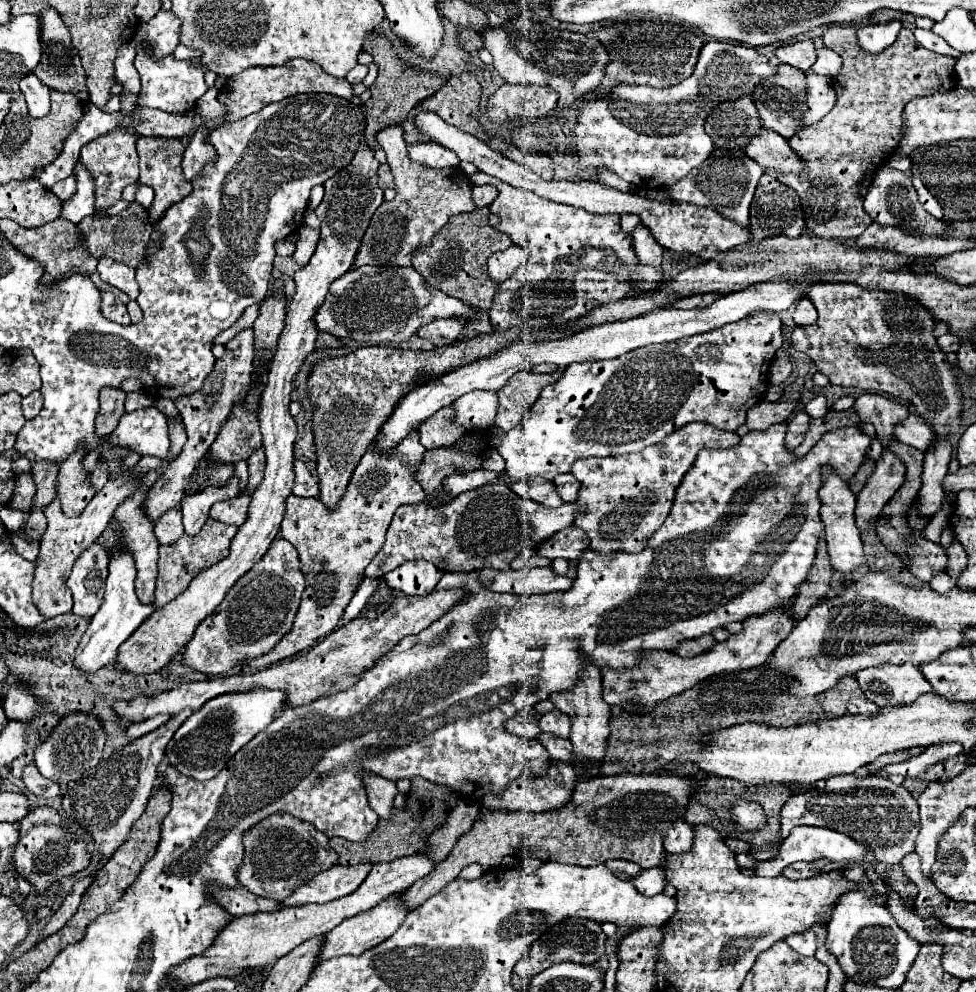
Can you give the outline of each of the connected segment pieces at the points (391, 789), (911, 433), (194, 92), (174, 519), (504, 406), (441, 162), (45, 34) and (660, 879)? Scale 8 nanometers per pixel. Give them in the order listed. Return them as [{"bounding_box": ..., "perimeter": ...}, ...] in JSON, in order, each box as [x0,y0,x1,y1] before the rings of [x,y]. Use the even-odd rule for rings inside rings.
[{"bounding_box":[364,775,398,819],"perimeter":[[[366,775],[364,783],[366,783],[366,793],[368,793],[370,807],[382,819],[390,819],[392,809],[394,809],[394,799],[398,795],[396,785],[392,781],[384,779],[384,777],[378,777],[378,775]]]},{"bounding_box":[894,413,936,453],"perimeter":[[[910,413],[910,417],[906,421],[902,421],[894,427],[894,435],[898,437],[898,441],[904,441],[906,445],[916,447],[922,453],[926,453],[936,441],[936,433],[932,431],[932,427],[926,425],[922,421],[922,417],[918,417],[914,413]]]},{"bounding_box":[134,53,208,113],"perimeter":[[[142,53],[142,55],[136,55],[134,65],[142,81],[142,93],[138,97],[138,103],[144,107],[154,107],[168,113],[186,112],[187,110],[182,110],[182,107],[188,108],[188,105],[192,107],[192,104],[195,104],[208,89],[204,83],[204,73],[200,69],[192,67],[190,61],[172,59],[172,55],[162,61],[154,61],[150,59],[150,55]]]},{"bounding_box":[154,509,184,545],"perimeter":[[[170,509],[170,513],[164,513],[154,527],[154,533],[158,537],[160,545],[172,545],[184,535],[182,527],[182,513],[178,509]]]},{"bounding_box":[496,369,562,431],"perimeter":[[[556,369],[554,373],[532,373],[532,371],[518,371],[514,373],[508,383],[498,391],[500,397],[500,411],[496,417],[496,425],[504,431],[510,431],[516,427],[526,413],[532,409],[536,399],[540,397],[540,391],[558,381],[562,375],[562,369]]]},{"bounding_box":[408,143,458,169],"perimeter":[[[408,143],[408,157],[424,167],[432,169],[444,169],[444,167],[458,167],[458,157],[456,153],[450,153],[450,149],[442,149],[442,145],[434,143]]]},{"bounding_box":[34,9,90,105],"perimeter":[[[48,9],[46,13],[40,13],[42,17],[42,61],[38,65],[38,69],[34,69],[34,75],[46,83],[50,89],[56,91],[66,91],[66,93],[74,93],[84,105],[88,105],[90,101],[90,93],[86,89],[86,73],[80,61],[80,53],[78,49],[72,45],[68,27],[64,25],[62,17],[58,11]]]},{"bounding_box":[626,865,666,895],"perimeter":[[[658,865],[658,867],[652,867],[652,869],[644,869],[640,875],[636,877],[628,877],[626,881],[630,881],[638,893],[642,895],[658,895],[664,891],[664,885],[666,885],[666,879],[664,879],[664,865]]]}]

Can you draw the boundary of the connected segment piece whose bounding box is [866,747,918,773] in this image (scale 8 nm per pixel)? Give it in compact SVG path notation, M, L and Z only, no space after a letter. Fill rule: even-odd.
M916 747L916 749L898 751L898 753L888 753L888 755L882 755L878 761L874 761L874 765L870 765L870 767L866 767L866 769L868 769L870 773L874 773L874 771L882 769L884 765L890 765L890 763L900 763L900 761L906 761L906 759L910 759L910 757L914 757L914 755L918 755L918 747Z

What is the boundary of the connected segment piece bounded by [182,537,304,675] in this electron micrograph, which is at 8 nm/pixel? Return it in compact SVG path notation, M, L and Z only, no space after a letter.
M276 537L266 555L226 593L214 615L196 627L182 661L200 673L218 675L268 653L290 631L302 593L304 577L298 567L298 553L288 541Z

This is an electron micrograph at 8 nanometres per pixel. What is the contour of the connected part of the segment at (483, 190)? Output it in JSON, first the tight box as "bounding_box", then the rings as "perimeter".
{"bounding_box":[472,185,498,207],"perimeter":[[[482,185],[482,187],[472,187],[472,201],[476,207],[488,207],[494,203],[498,197],[498,189],[492,185]]]}

